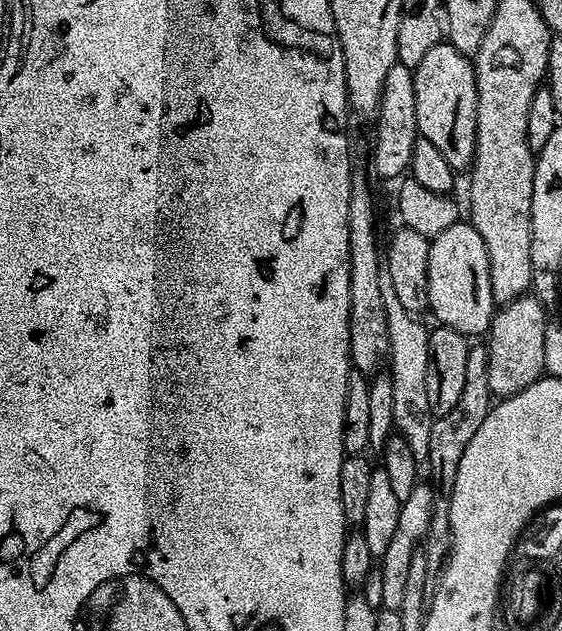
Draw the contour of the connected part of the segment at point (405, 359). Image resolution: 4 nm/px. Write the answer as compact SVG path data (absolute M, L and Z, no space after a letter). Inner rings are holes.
M384 268L380 277L381 297L384 299L386 324L388 325L390 352L388 373L393 380L393 422L396 433L409 444L416 461L426 461L429 450L429 435L432 432L434 414L429 408L425 376L428 375L428 336L430 331L416 315L402 307L393 280Z

